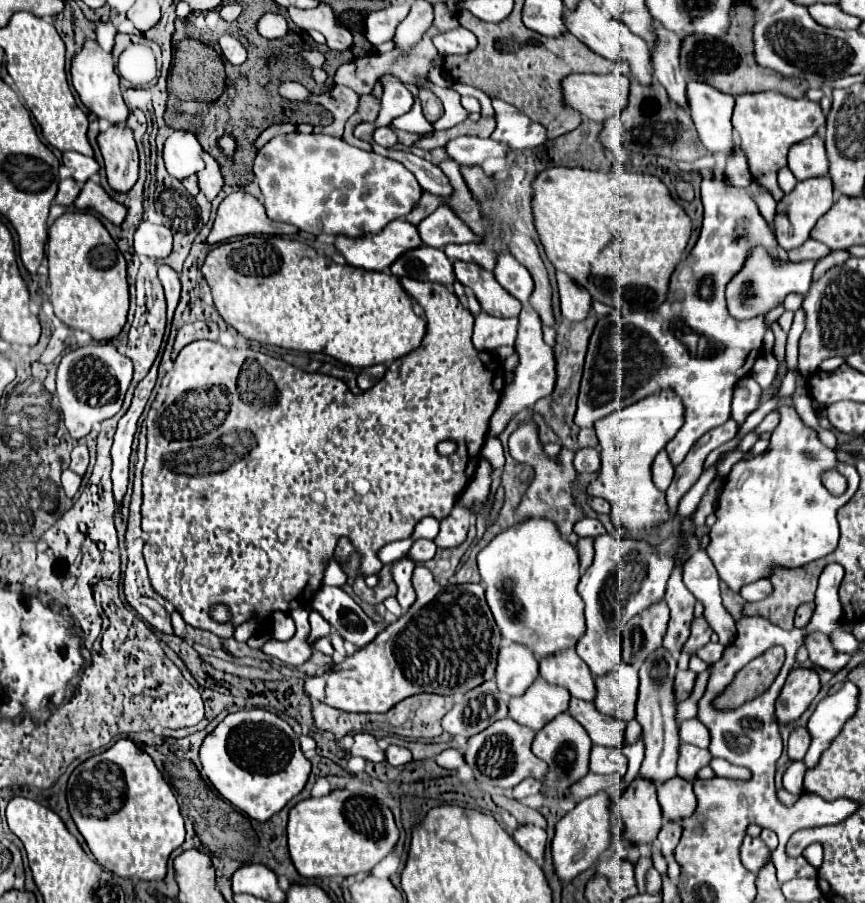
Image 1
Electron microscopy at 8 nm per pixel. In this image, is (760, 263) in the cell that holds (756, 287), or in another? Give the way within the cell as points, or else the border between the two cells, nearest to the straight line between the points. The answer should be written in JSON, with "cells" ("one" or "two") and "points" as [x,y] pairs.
{"cells":"one","points":[[764,276]]}

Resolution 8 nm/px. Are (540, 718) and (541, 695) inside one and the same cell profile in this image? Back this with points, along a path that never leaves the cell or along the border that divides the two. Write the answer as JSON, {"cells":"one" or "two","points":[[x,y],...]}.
{"cells":"one","points":[[538,707]]}

